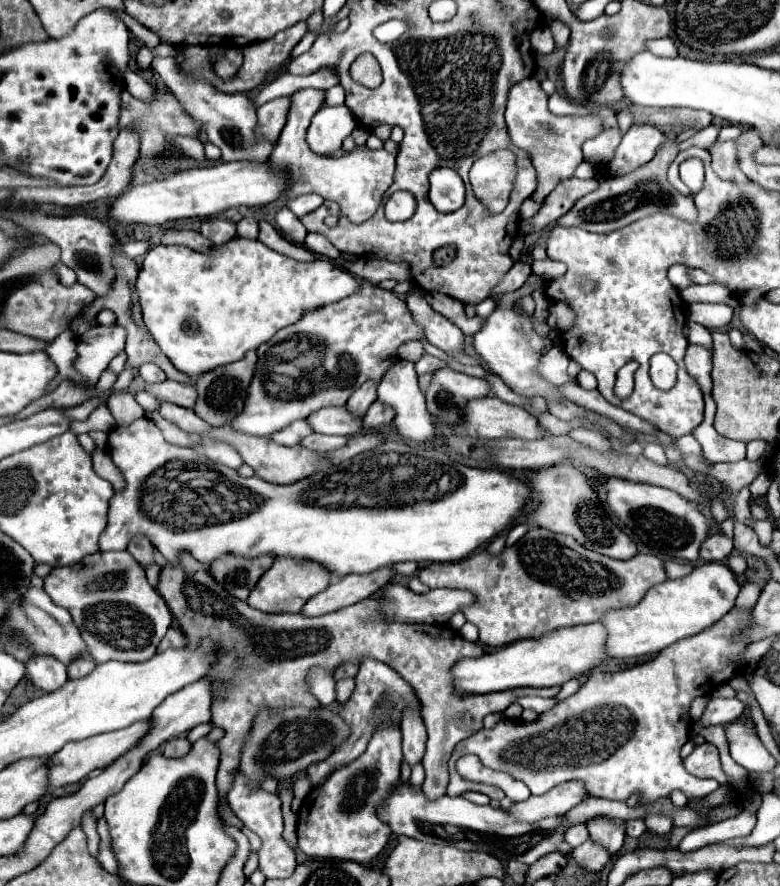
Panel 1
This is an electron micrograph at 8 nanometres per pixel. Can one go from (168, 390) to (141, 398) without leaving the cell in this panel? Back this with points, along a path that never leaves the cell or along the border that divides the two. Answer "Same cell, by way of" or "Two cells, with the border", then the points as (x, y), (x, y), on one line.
Two cells, with the border (144, 388), (148, 390), (150, 394), (153, 394), (156, 398), (158, 398), (159, 401)

